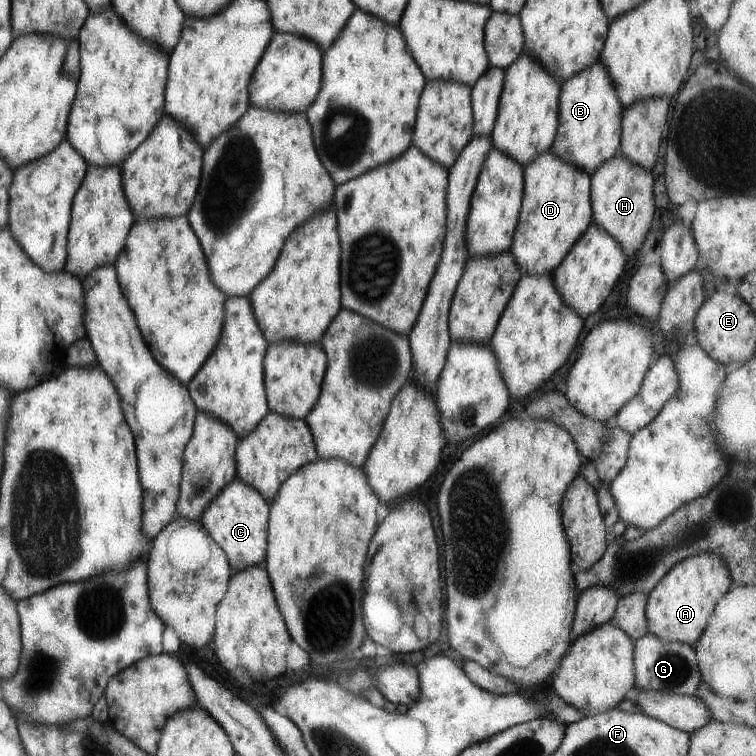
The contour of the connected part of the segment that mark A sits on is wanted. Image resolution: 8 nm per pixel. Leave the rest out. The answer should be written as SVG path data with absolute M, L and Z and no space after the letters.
M712 552L688 556L671 568L652 592L647 594L648 634L658 636L666 642L694 646L702 636L716 603L733 584L729 566L726 566L722 556L716 556Z

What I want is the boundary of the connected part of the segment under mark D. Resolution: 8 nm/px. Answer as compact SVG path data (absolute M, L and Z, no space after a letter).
M552 149L542 152L536 156L524 169L524 196L522 198L519 221L513 236L510 252L516 260L516 266L520 268L522 276L528 272L536 274L553 274L553 272L562 264L562 260L576 240L586 232L592 221L592 176L574 164L558 158L552 154Z

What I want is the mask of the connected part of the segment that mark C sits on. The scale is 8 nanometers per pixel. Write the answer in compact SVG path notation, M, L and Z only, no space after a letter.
M234 479L208 504L201 523L216 544L224 550L228 564L242 570L265 560L268 550L269 502L251 486Z

